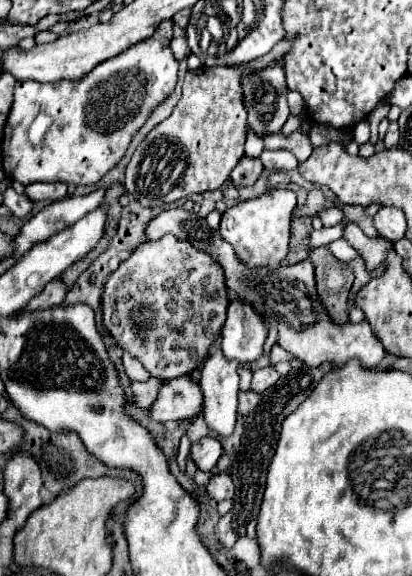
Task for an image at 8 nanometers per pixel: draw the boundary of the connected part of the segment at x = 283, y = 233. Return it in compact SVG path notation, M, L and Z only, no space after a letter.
M268 190L258 198L238 202L228 208L220 220L220 236L234 246L238 260L250 268L278 270L284 260L284 250L288 250L290 238L290 216L296 206L296 194L292 190Z

